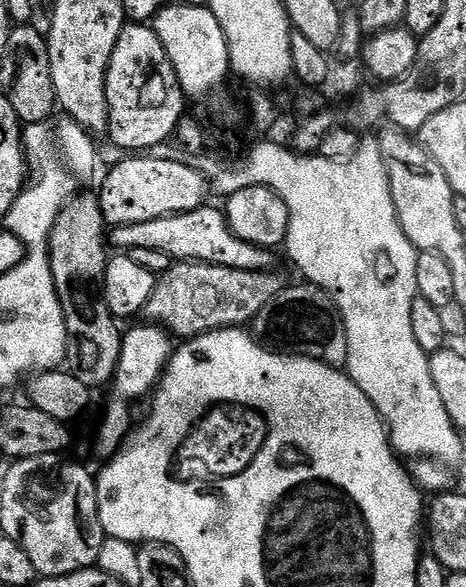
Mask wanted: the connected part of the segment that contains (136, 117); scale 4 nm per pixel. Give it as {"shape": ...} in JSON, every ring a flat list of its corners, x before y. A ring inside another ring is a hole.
{"shape":[[140,21,129,22,118,37,118,45,114,45,114,53,110,57,110,65,106,73,106,101,108,102,107,138,112,138,124,153,148,153,151,147,160,147,168,138,177,134,180,120,185,118,184,102,186,96,178,81,178,73,174,73,174,65,156,36,151,26]]}

